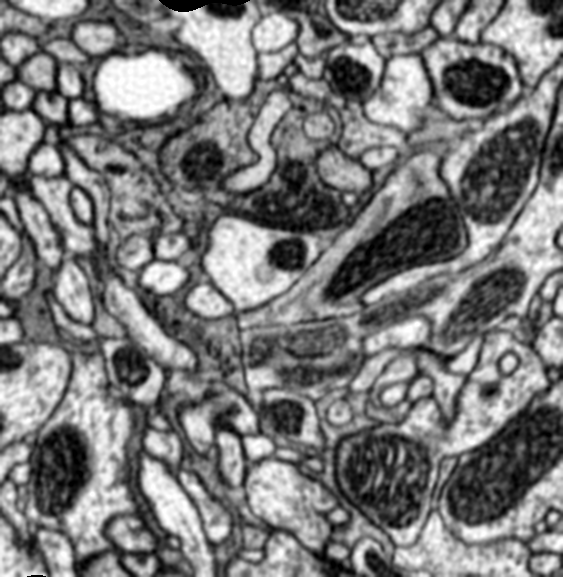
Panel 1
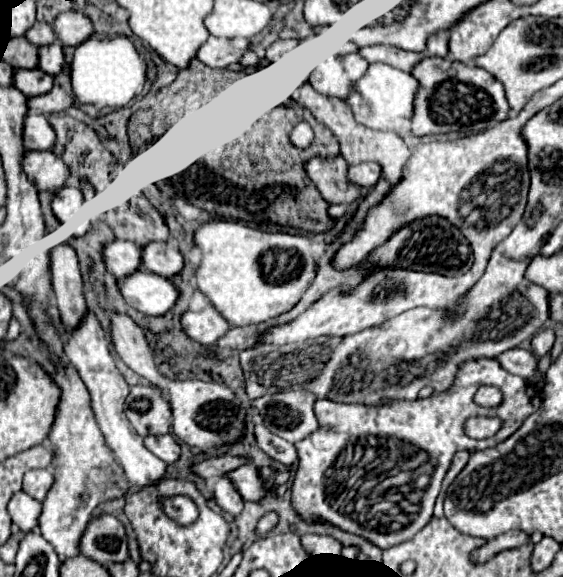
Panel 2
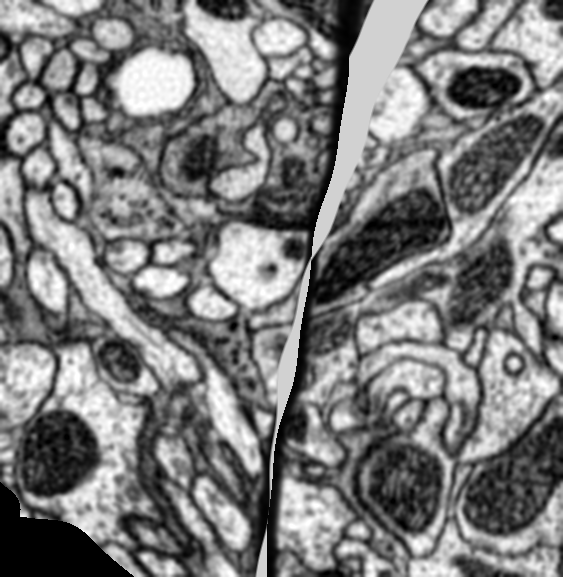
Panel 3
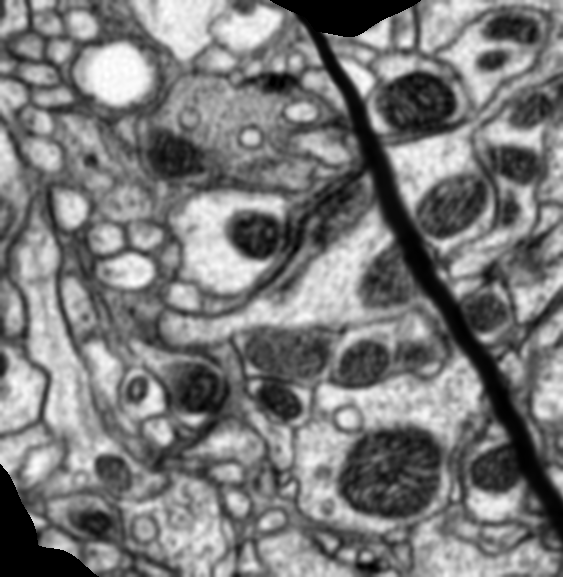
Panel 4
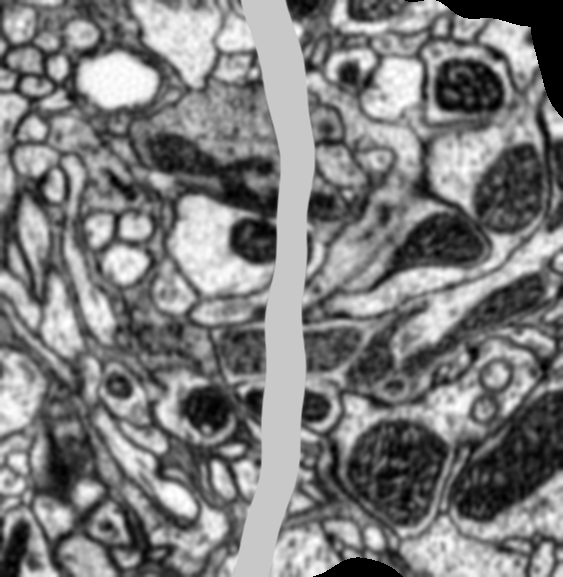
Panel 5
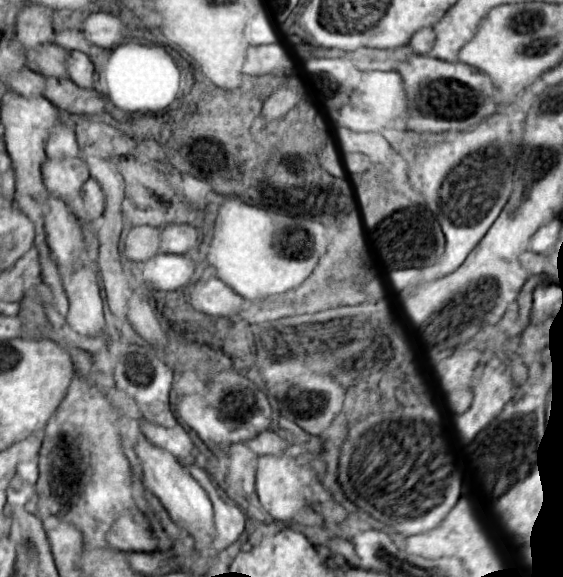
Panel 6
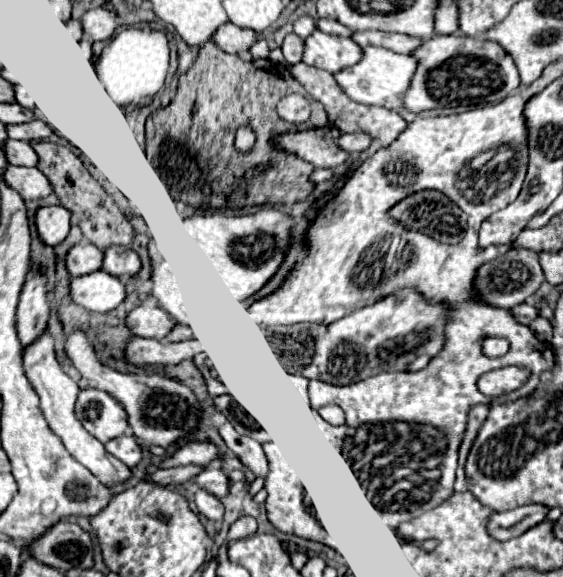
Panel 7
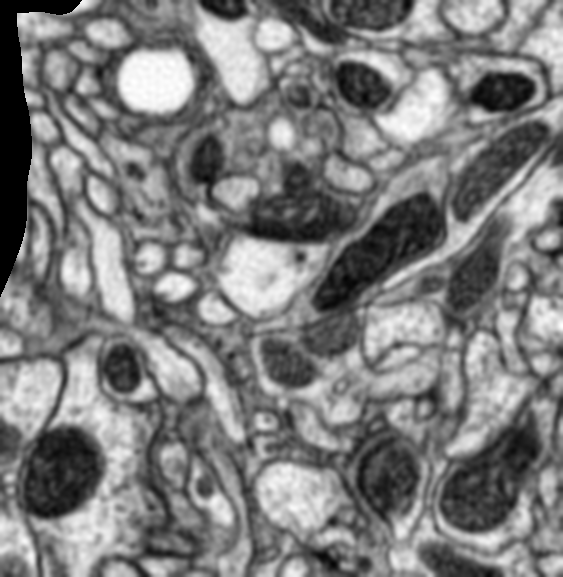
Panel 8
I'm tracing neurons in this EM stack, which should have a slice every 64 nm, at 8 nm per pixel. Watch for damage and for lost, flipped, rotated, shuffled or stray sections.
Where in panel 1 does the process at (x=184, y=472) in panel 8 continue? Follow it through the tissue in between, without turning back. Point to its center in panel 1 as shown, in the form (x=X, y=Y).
(x=167, y=446)

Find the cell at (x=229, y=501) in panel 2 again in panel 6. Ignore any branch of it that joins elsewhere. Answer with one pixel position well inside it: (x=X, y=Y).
(x=242, y=469)

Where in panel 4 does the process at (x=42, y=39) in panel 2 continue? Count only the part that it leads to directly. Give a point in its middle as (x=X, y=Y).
(x=48, y=24)

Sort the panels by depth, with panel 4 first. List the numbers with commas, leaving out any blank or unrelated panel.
4, 7, 2, 5, 6, 1, 3, 8

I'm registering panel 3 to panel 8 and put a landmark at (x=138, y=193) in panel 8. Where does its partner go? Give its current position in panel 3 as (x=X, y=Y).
(x=115, y=195)

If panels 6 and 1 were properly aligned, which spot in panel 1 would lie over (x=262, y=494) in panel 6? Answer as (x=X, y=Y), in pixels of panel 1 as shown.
(x=250, y=497)

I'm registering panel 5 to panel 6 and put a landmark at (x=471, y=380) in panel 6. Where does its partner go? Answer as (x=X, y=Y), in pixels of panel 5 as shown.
(x=509, y=358)

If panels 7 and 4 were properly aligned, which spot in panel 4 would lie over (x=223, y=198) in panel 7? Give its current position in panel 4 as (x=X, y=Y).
(x=233, y=179)

